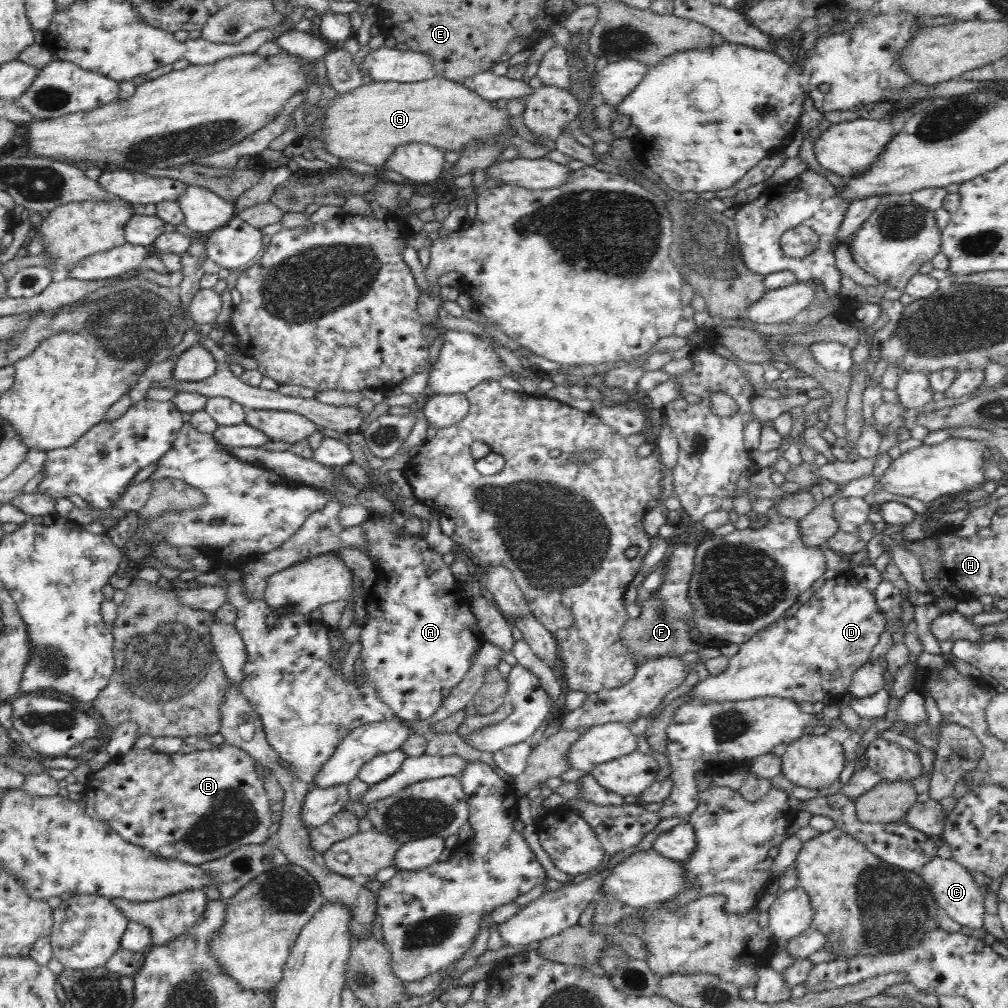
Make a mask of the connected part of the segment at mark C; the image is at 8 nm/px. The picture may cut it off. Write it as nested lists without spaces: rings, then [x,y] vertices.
[[[936,856],[932,857],[926,864],[923,864],[917,871],[920,878],[927,884],[933,898],[936,899],[936,904],[952,920],[958,922],[961,926],[974,928],[975,931],[983,928],[983,916],[986,914],[984,897],[988,892],[978,886],[968,869],[952,858],[942,859]]]

